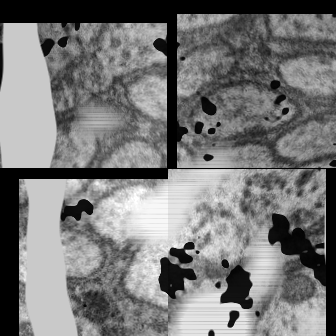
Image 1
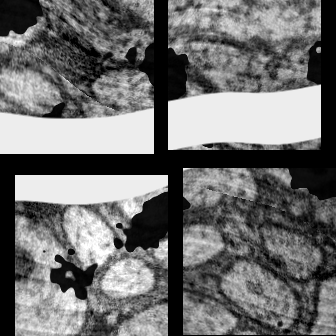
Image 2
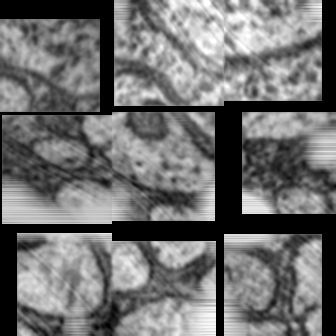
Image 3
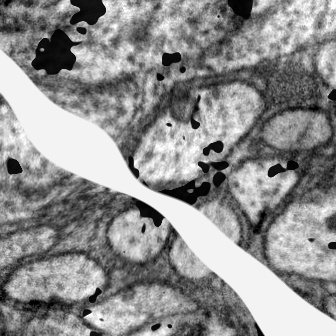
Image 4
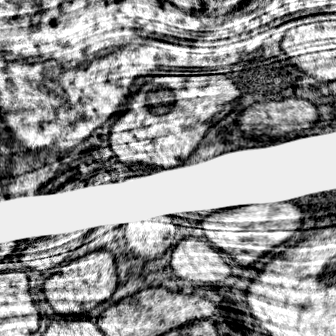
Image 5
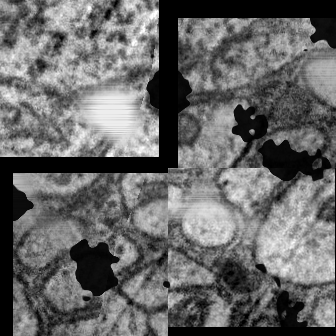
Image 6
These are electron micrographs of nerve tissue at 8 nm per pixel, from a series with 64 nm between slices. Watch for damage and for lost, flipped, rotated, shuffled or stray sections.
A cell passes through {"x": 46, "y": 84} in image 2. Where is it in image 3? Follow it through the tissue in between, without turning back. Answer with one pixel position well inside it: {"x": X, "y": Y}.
{"x": 67, "y": 154}

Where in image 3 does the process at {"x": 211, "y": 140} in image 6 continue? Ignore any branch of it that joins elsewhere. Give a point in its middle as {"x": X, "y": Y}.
{"x": 142, "y": 145}

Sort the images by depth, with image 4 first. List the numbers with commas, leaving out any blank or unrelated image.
4, 1, 6, 5, 2, 3

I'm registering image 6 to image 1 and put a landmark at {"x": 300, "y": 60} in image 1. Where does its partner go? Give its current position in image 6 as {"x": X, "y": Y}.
{"x": 155, "y": 202}

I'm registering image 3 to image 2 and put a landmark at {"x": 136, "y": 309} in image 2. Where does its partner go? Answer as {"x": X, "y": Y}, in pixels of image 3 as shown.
{"x": 131, "y": 302}

